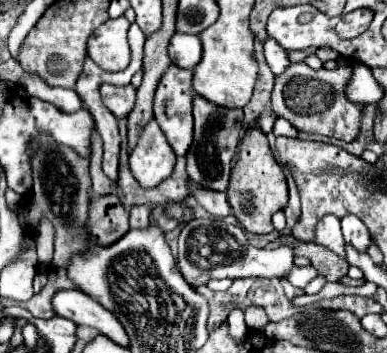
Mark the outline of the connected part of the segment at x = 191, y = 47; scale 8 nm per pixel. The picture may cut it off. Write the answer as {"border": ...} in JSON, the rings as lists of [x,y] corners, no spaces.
{"border":[[[175,33],[169,43],[169,59],[173,65],[193,69],[201,61],[201,41],[197,35]]]}

